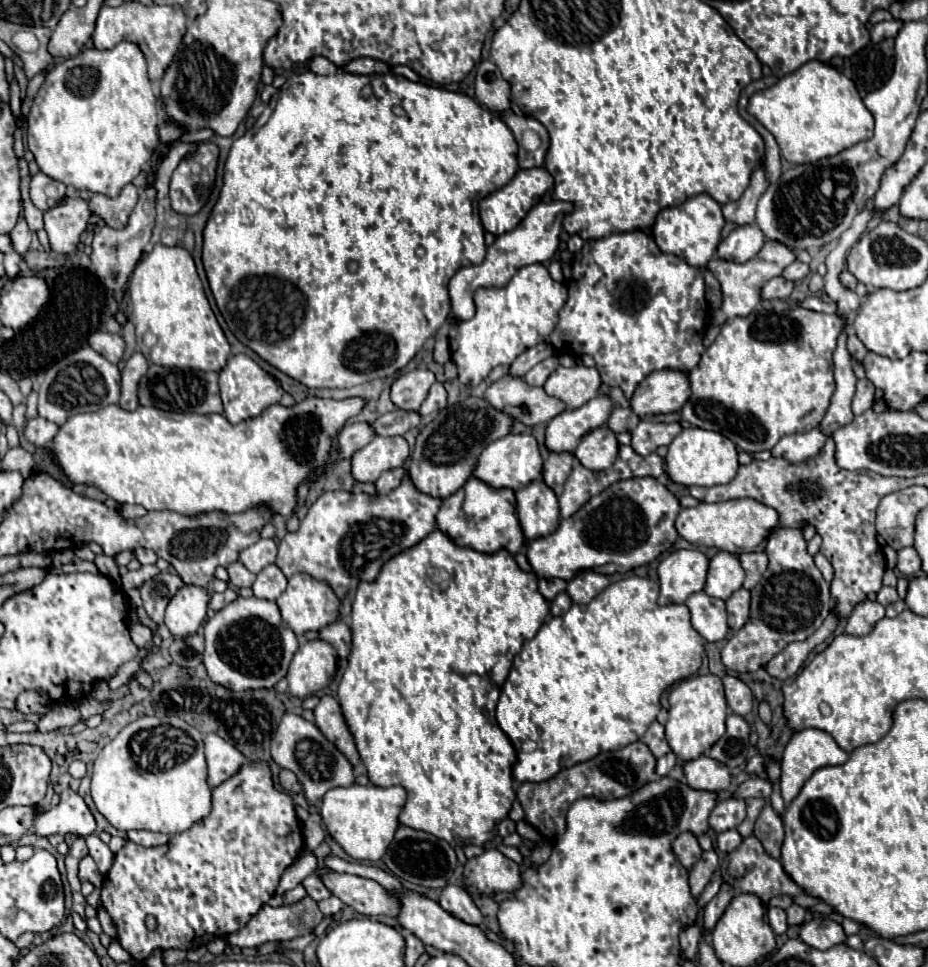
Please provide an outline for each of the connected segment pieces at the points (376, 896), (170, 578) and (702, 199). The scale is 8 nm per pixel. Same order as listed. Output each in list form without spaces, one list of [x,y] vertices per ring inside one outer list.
[[[317,869],[315,873],[323,879],[335,897],[365,917],[397,917],[401,911],[399,899],[393,897],[377,881],[347,873],[335,873],[329,869]]]
[[[161,571],[157,577],[145,581],[139,587],[139,591],[141,591],[141,599],[143,599],[143,607],[145,607],[147,615],[153,621],[163,623],[163,613],[169,603],[169,597],[175,595],[177,589],[183,585],[185,583],[181,581],[179,575],[171,575],[167,571]]]
[[[695,195],[677,207],[661,209],[653,225],[653,237],[661,251],[683,257],[693,267],[705,267],[717,251],[721,229],[725,225],[721,205],[709,195]]]

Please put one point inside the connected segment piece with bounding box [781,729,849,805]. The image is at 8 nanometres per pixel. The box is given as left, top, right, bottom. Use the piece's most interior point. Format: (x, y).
(808, 749)

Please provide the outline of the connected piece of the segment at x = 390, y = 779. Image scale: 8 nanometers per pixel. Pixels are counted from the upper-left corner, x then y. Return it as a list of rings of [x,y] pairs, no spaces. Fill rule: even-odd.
[[[435,529],[425,539],[421,539],[417,545],[389,559],[389,563],[381,567],[373,583],[357,585],[351,617],[353,617],[351,621],[353,649],[349,655],[349,665],[339,683],[339,703],[349,723],[349,729],[355,737],[361,761],[367,767],[371,783],[379,787],[399,785],[407,791],[407,803],[399,817],[401,825],[431,833],[439,839],[445,839],[447,843],[457,843],[457,845],[487,843],[495,835],[495,823],[499,823],[501,819],[509,815],[509,809],[515,801],[513,777],[511,777],[511,765],[515,763],[515,751],[507,735],[501,731],[501,727],[497,727],[495,705],[497,705],[501,687],[509,675],[515,655],[521,651],[523,643],[533,639],[533,635],[539,631],[539,627],[549,617],[549,601],[537,589],[537,575],[521,571],[515,557],[507,549],[501,549],[491,555],[479,553],[469,547],[461,547],[453,543],[443,531]]]

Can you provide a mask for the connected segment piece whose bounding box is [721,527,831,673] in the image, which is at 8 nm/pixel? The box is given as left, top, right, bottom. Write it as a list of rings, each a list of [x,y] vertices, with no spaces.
[[[803,527],[777,529],[769,537],[765,549],[769,567],[757,587],[751,589],[749,621],[725,643],[721,651],[721,659],[727,669],[747,673],[765,667],[769,659],[781,653],[789,643],[811,637],[829,615],[829,583],[823,579],[821,571],[813,563],[813,557],[807,553],[807,541],[801,531]]]

